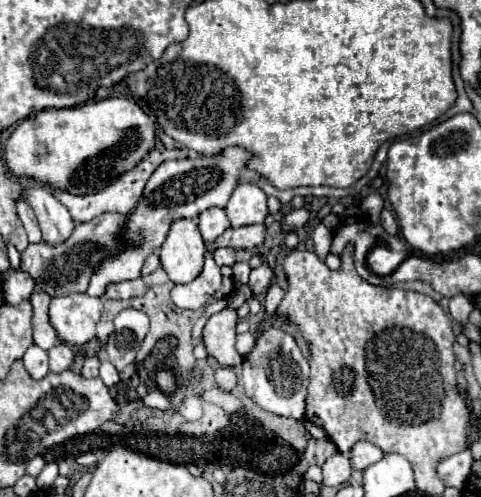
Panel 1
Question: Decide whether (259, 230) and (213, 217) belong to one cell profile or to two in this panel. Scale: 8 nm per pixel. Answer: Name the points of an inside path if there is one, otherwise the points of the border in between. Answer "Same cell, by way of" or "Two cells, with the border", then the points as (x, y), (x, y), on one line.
Two cells, with the border (209, 247), (220, 236), (222, 236), (222, 234), (224, 234), (224, 232), (228, 230), (228, 228), (231, 227)

